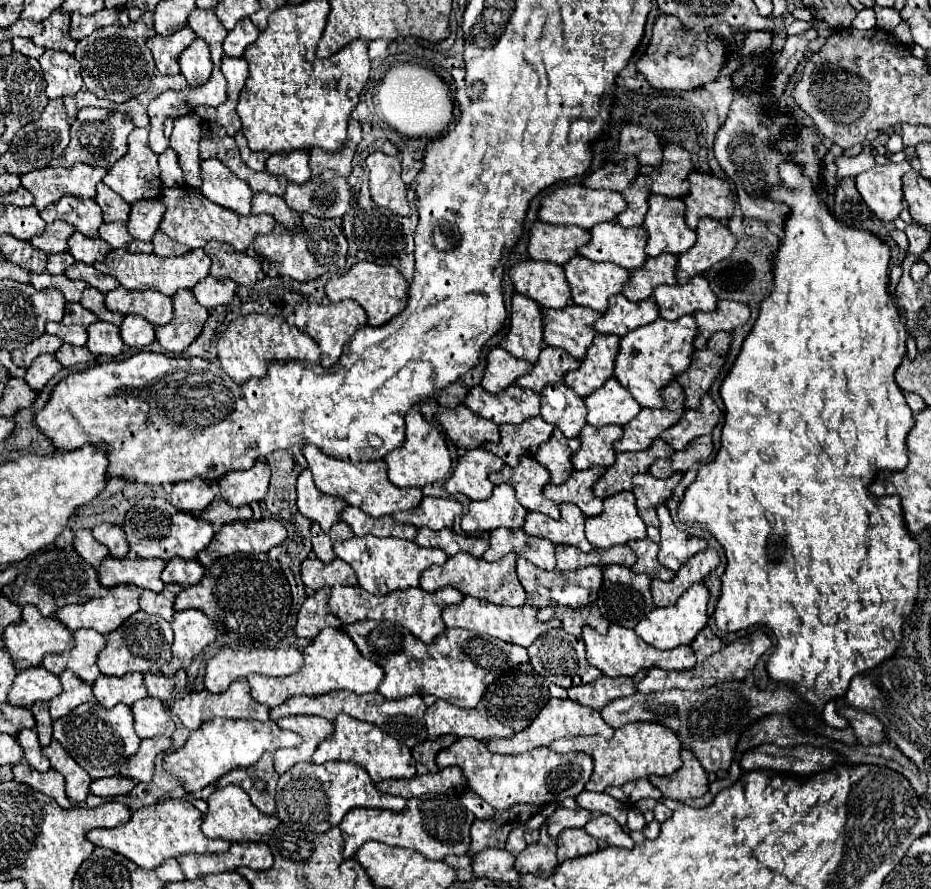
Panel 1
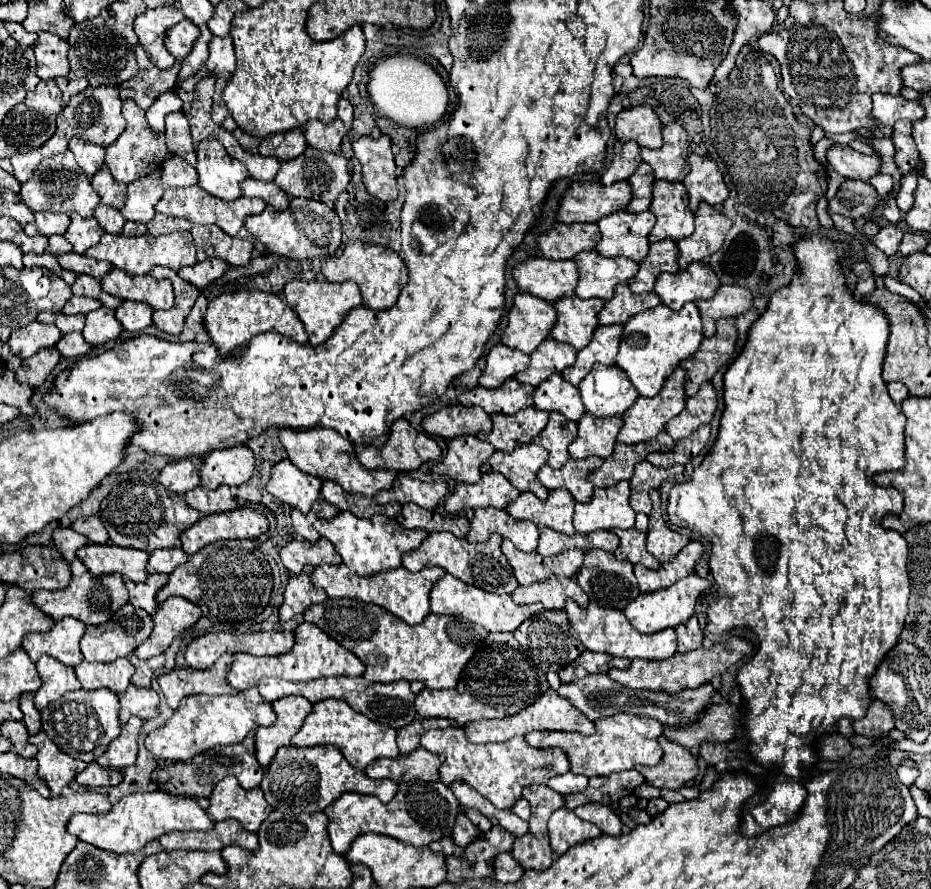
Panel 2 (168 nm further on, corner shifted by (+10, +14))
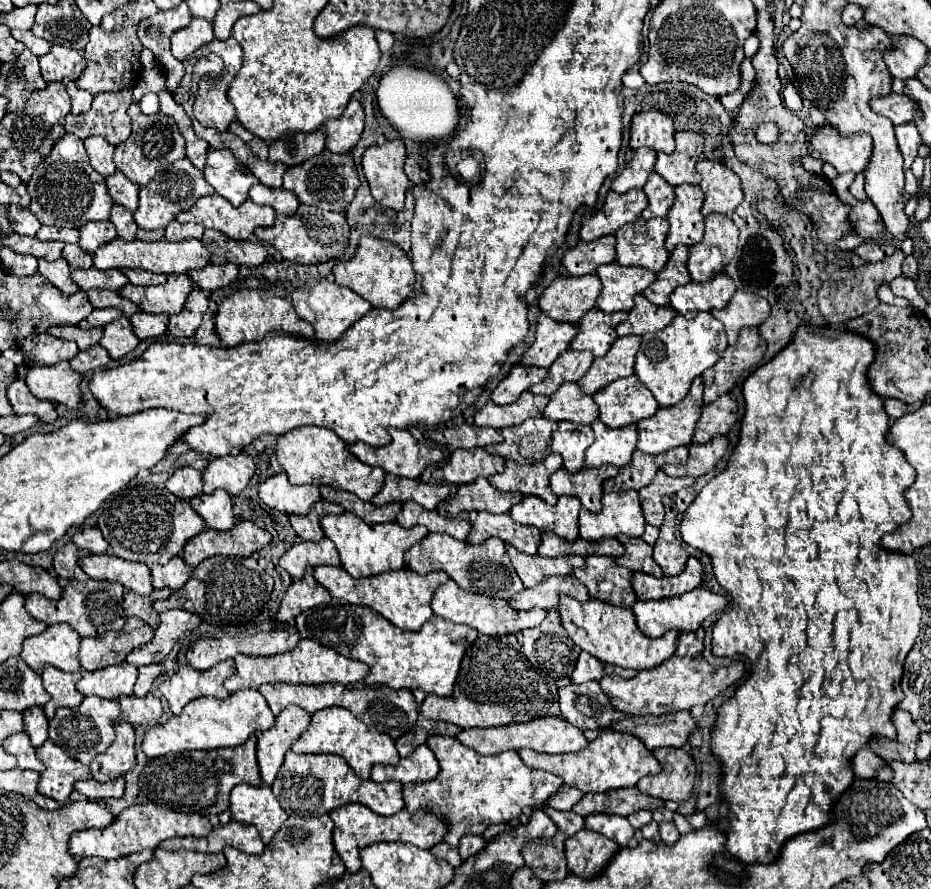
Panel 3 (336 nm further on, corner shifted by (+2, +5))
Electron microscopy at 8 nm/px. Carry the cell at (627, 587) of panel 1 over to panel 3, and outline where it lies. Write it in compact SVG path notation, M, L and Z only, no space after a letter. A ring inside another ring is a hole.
M591 555L585 559L585 567L575 569L573 575L589 589L589 595L597 601L611 603L615 607L633 607L637 601L631 585L633 571L617 565L609 557Z

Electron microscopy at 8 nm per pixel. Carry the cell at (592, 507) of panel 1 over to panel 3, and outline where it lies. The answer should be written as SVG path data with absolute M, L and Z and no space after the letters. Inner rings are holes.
M603 465L599 469L583 467L577 473L567 473L559 469L551 475L551 489L555 495L573 495L581 501L587 511L601 509L601 495L603 495L603 481L615 477L619 469L615 465Z

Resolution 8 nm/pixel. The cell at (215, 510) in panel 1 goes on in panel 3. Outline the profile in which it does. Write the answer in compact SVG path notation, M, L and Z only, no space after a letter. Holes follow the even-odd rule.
M217 489L211 495L197 495L191 501L191 507L205 519L207 529L217 529L217 531L229 531L235 523L237 517L233 513L233 503L227 491Z

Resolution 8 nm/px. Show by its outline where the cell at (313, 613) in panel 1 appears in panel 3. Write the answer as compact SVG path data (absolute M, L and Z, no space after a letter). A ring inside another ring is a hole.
M309 573L299 579L299 581L293 581L293 585L287 589L283 601L281 601L281 607L279 607L279 613L277 613L277 619L279 623L287 625L291 623L299 613L315 607L315 605L321 605L321 603L327 603L331 599L329 591L325 587L321 587Z

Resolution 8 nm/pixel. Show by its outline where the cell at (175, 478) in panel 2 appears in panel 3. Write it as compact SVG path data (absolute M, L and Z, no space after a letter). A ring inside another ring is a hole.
M181 467L177 469L169 479L167 479L167 489L179 497L179 499L193 499L195 495L201 493L203 489L203 481L201 481L201 473L195 471L193 467Z

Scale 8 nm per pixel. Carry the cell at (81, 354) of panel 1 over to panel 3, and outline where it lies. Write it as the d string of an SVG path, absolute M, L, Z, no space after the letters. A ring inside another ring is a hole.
M91 345L91 347L79 351L69 363L77 373L83 375L87 371L95 371L95 369L105 367L109 361L107 361L107 351L101 345Z

